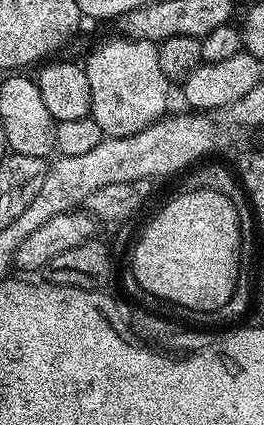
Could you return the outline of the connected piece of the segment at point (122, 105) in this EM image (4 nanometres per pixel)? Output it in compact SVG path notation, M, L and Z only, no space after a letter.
M111 38L95 46L82 68L88 74L91 93L90 117L97 120L104 135L120 138L141 132L149 124L168 113L167 93L172 83L161 72L159 48L156 43L144 38Z

